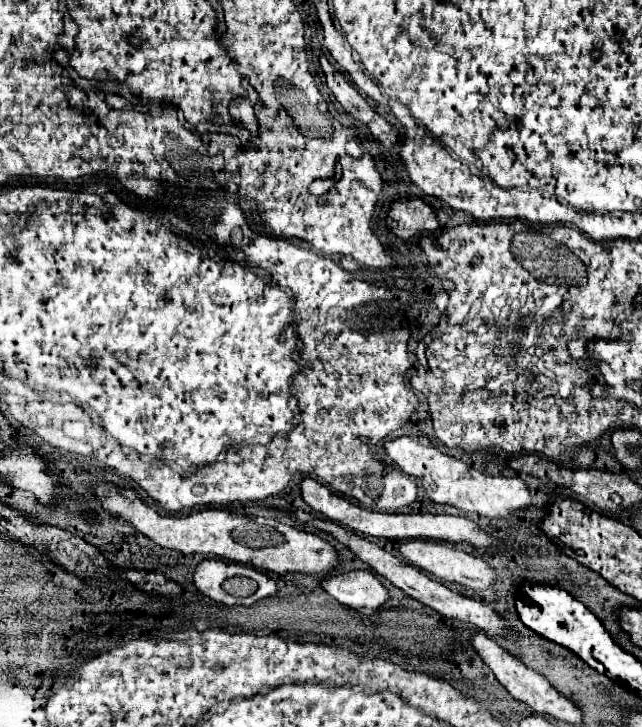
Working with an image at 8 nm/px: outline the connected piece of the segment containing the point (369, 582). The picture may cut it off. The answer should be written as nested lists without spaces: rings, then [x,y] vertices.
[[[346,572],[334,574],[322,580],[322,588],[340,604],[350,606],[366,616],[378,614],[378,610],[390,600],[388,588],[372,572]]]

